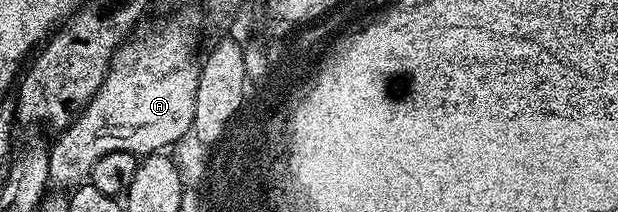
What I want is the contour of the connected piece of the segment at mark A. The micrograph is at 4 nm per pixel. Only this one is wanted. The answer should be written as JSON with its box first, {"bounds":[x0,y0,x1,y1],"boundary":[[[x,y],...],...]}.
{"bounds":[48,17,200,191],"boundary":[[[172,17],[160,33],[135,37],[116,46],[102,87],[98,87],[90,103],[57,136],[60,138],[51,142],[48,185],[53,190],[72,191],[85,184],[91,178],[94,163],[102,155],[114,151],[151,155],[167,150],[176,140],[192,132],[194,99],[200,78],[198,57],[192,54],[195,27],[184,17]]]}

